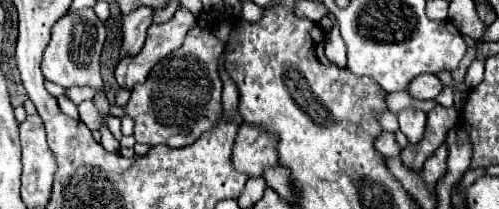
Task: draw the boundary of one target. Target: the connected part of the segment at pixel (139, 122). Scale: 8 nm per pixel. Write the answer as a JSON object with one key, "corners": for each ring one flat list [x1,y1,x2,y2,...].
{"corners":[[194,27,184,45,164,57,142,85,134,85,126,113,134,119,134,137,144,145,184,147,192,145,204,131,210,131,222,113,222,81,218,75,218,57,224,43,212,31]]}

